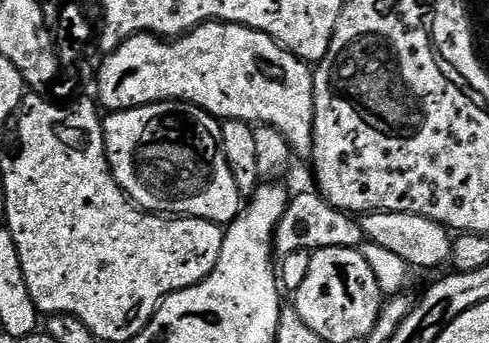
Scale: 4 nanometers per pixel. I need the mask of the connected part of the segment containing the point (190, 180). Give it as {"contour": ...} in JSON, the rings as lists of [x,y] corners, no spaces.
{"contour":[[[155,102],[133,106],[131,110],[117,110],[107,117],[103,119],[103,124],[108,163],[116,182],[140,209],[221,224],[233,222],[240,215],[242,195],[230,172],[226,156],[220,151],[221,119],[189,102]]]}

